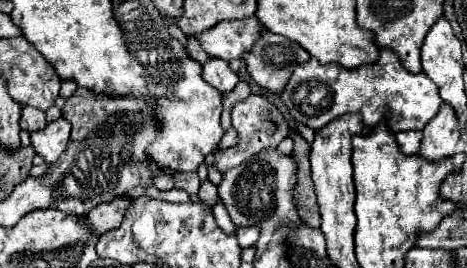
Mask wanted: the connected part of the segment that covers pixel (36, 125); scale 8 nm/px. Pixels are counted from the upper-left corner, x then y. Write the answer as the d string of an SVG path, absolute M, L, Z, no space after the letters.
M23 107L23 115L21 115L21 129L27 133L39 131L47 125L45 121L45 111L35 111L35 107Z

